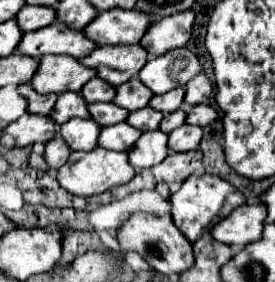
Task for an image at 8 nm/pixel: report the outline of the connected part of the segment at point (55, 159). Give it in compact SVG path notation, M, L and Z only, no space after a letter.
M55 136L51 138L47 144L45 144L45 150L43 150L43 158L47 162L49 168L57 170L61 168L65 162L67 162L67 156L71 154L71 150L67 148L67 144L63 144L61 136Z

